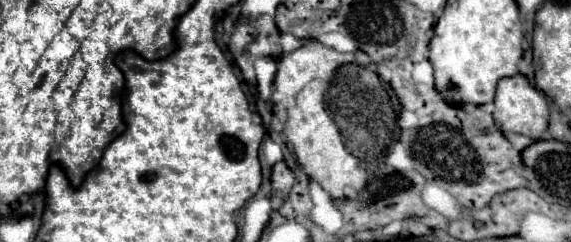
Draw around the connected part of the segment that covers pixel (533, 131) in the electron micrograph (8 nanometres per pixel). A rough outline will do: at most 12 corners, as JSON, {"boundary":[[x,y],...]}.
{"boundary":[[525,75],[497,83],[493,119],[537,141],[549,103]]}

